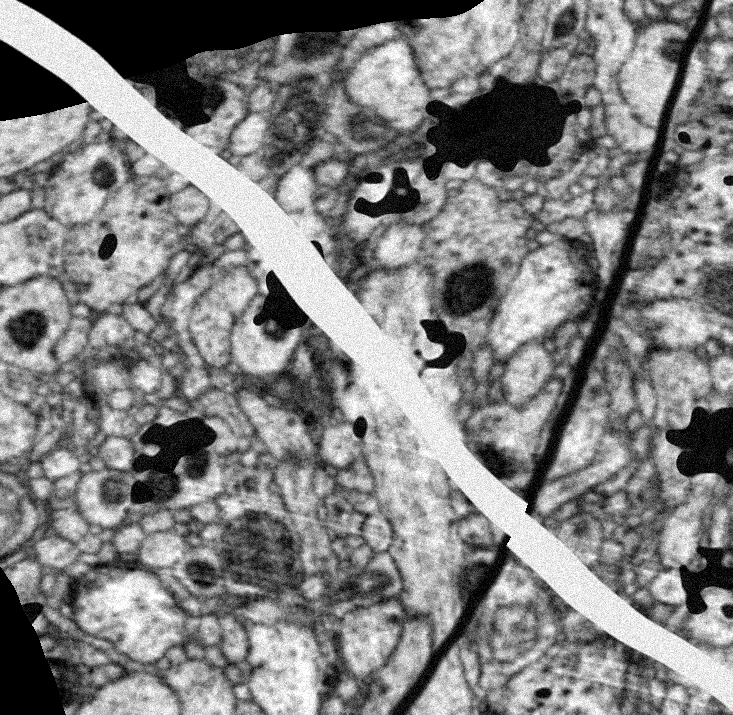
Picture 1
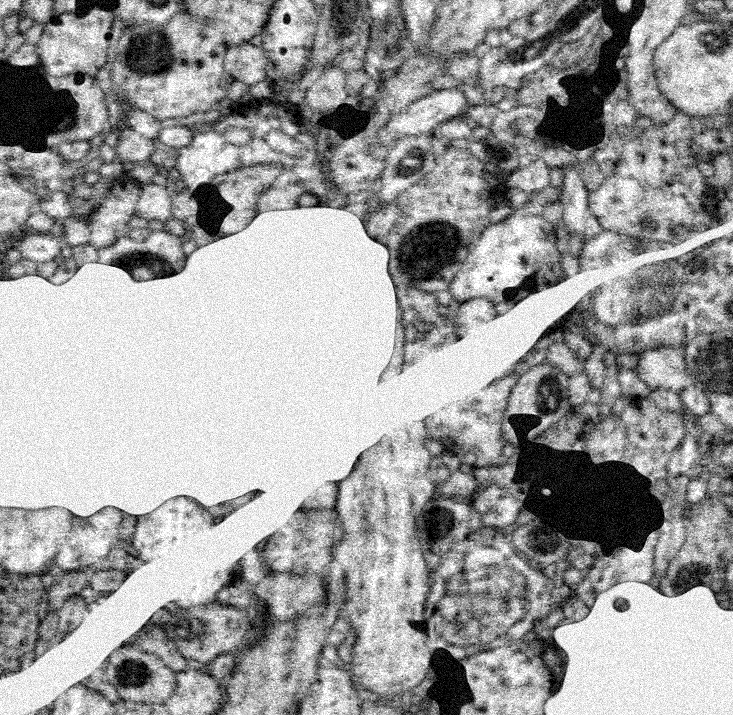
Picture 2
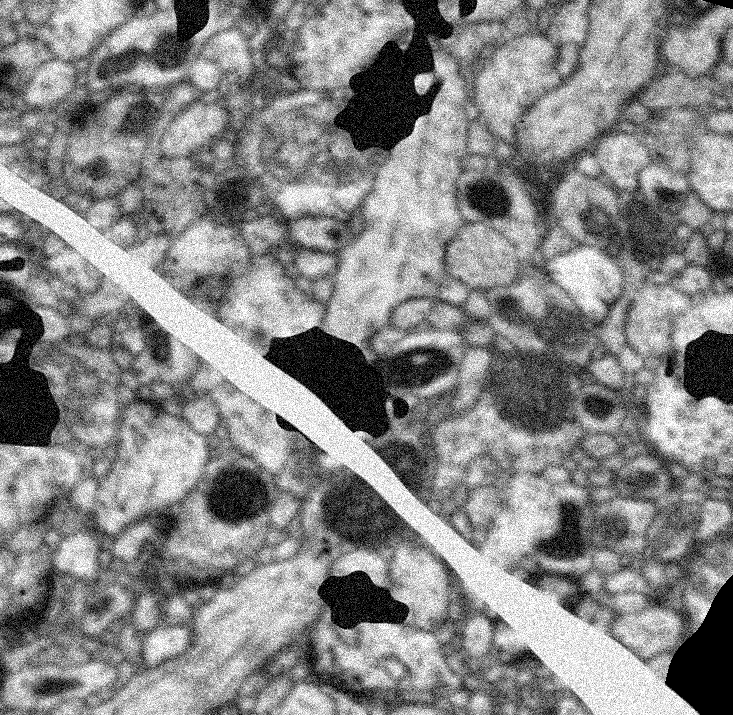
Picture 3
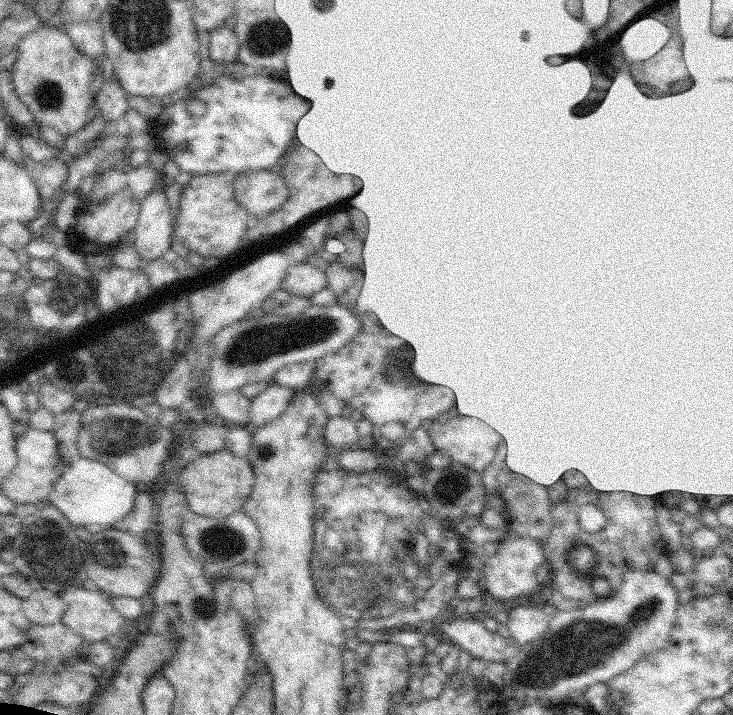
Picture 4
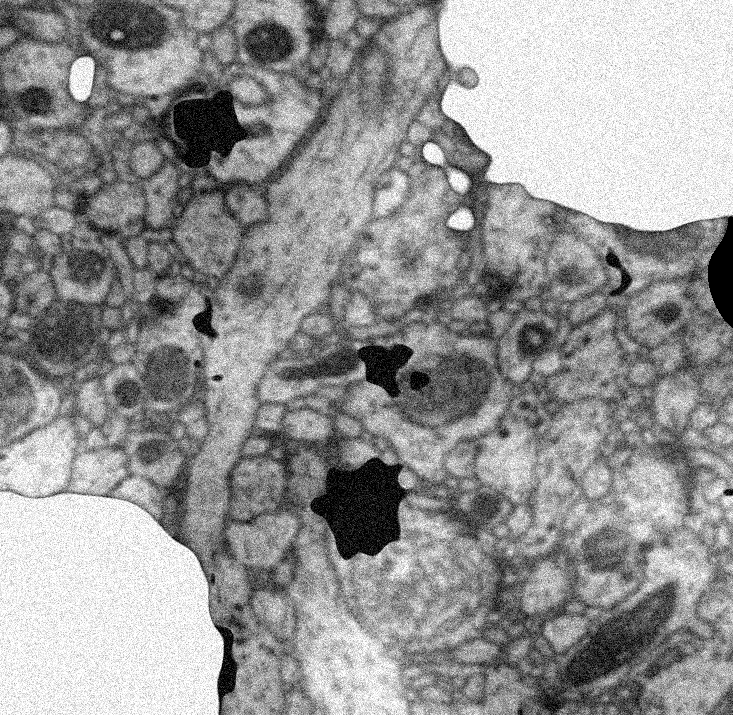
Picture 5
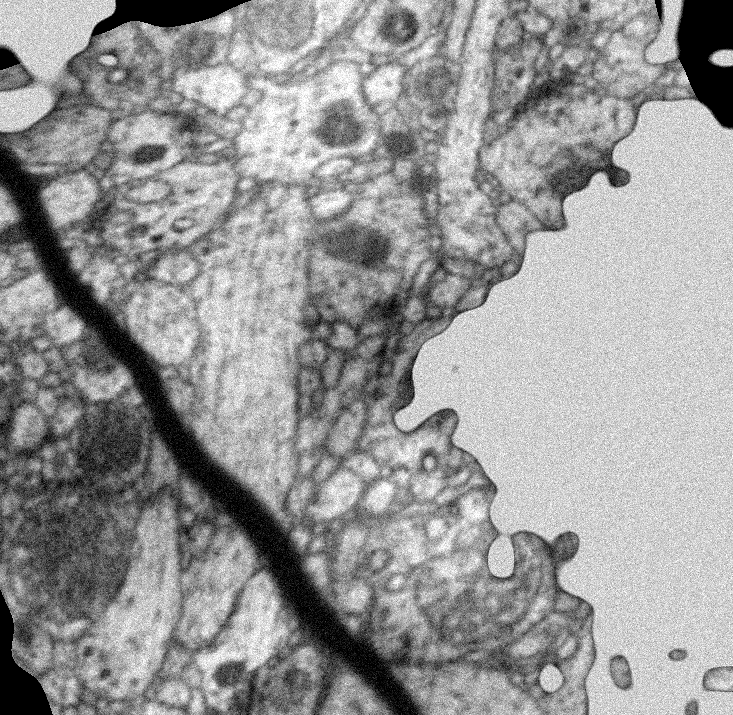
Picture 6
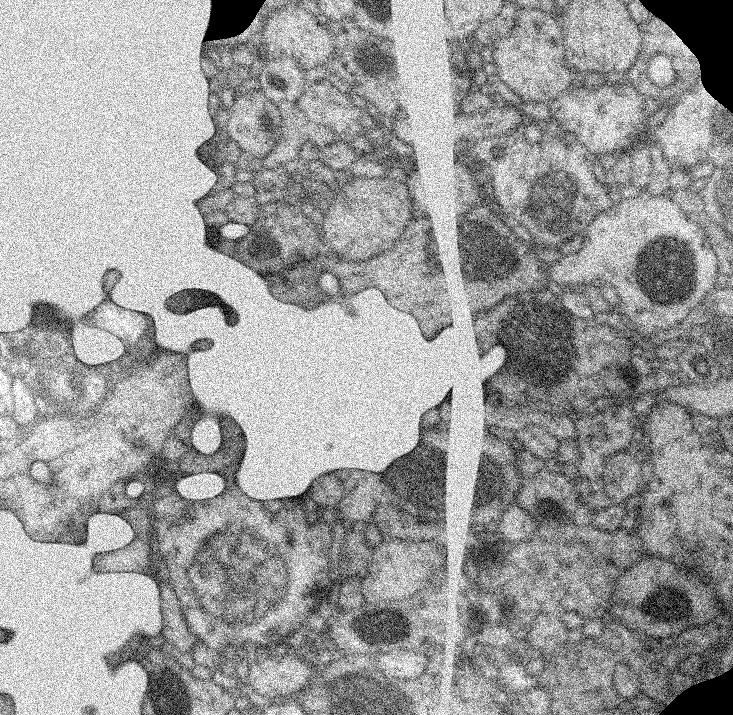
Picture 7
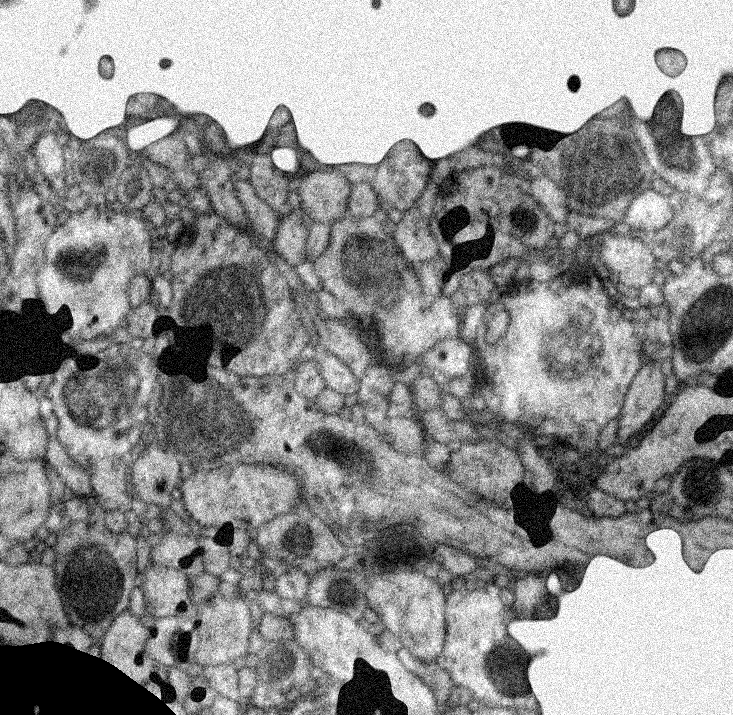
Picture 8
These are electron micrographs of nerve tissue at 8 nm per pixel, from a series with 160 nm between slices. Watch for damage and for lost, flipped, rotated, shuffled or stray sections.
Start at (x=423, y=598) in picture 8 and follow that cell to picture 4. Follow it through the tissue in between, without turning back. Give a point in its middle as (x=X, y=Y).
(x=39, y=462)

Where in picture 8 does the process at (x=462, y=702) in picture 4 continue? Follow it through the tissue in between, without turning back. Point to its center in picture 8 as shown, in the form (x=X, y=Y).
(x=721, y=323)

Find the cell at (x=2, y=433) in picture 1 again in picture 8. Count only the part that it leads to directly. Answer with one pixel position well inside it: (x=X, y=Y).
(x=124, y=663)

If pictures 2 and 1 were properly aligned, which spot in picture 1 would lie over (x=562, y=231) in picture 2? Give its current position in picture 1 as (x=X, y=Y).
(x=584, y=233)

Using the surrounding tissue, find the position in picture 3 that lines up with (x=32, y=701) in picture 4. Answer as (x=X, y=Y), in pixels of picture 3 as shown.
(x=706, y=90)

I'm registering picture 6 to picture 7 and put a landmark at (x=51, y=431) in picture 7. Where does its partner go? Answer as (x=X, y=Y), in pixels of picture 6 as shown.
(x=328, y=712)

